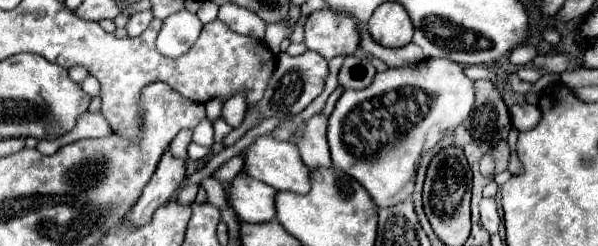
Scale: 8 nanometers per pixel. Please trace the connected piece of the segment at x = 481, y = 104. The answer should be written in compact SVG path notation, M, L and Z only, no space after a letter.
M478 79L478 81L474 81L474 91L476 91L476 103L474 103L476 115L470 115L466 121L462 121L462 123L460 123L454 131L450 131L438 145L440 145L440 147L448 147L448 145L456 143L458 147L464 149L466 159L468 159L468 163L470 163L470 167L472 167L472 173L474 173L474 189L472 189L474 195L472 195L472 197L474 197L474 201L480 203L480 199L482 199L482 189L492 181L492 177L482 177L482 175L480 175L480 171L478 171L480 157L482 157L484 153L490 153L490 151L492 151L492 153L496 155L496 161L498 161L496 173L500 173L500 171L506 169L508 157L510 157L510 149L508 149L506 137L508 137L508 131L512 129L512 123L510 123L508 107L506 107L506 103L502 101L498 89L494 87L492 81L488 81L488 79Z

